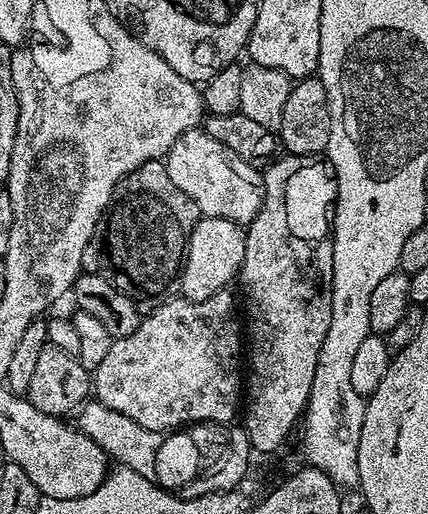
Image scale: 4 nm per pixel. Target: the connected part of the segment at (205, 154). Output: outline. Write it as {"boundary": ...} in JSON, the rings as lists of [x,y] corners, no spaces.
{"boundary":[[[199,127],[183,132],[172,144],[166,157],[170,179],[174,186],[198,206],[201,217],[226,218],[246,226],[258,214],[264,201],[264,177],[261,169],[242,162],[230,146],[222,146],[218,138],[210,138]]]}

